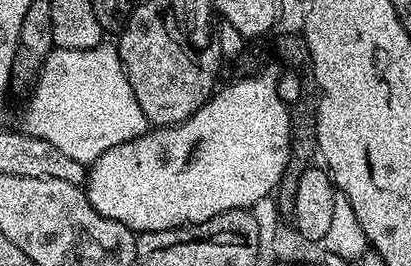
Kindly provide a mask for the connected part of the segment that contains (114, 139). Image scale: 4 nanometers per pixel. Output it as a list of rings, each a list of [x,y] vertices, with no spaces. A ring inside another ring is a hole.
[[[110,41],[90,51],[51,51],[29,95],[26,134],[56,145],[68,157],[87,165],[116,145],[132,141],[148,130],[144,109],[140,109],[136,93],[132,93],[117,46]]]

